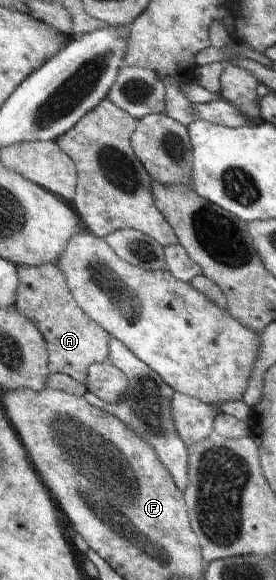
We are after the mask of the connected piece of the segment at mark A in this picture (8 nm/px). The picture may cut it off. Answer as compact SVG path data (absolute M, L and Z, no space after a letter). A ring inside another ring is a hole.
M19 264L19 283L16 289L16 302L20 312L36 323L48 349L48 368L51 374L64 373L87 385L88 369L91 364L107 361L111 336L95 323L77 305L65 276L57 264L28 266Z

